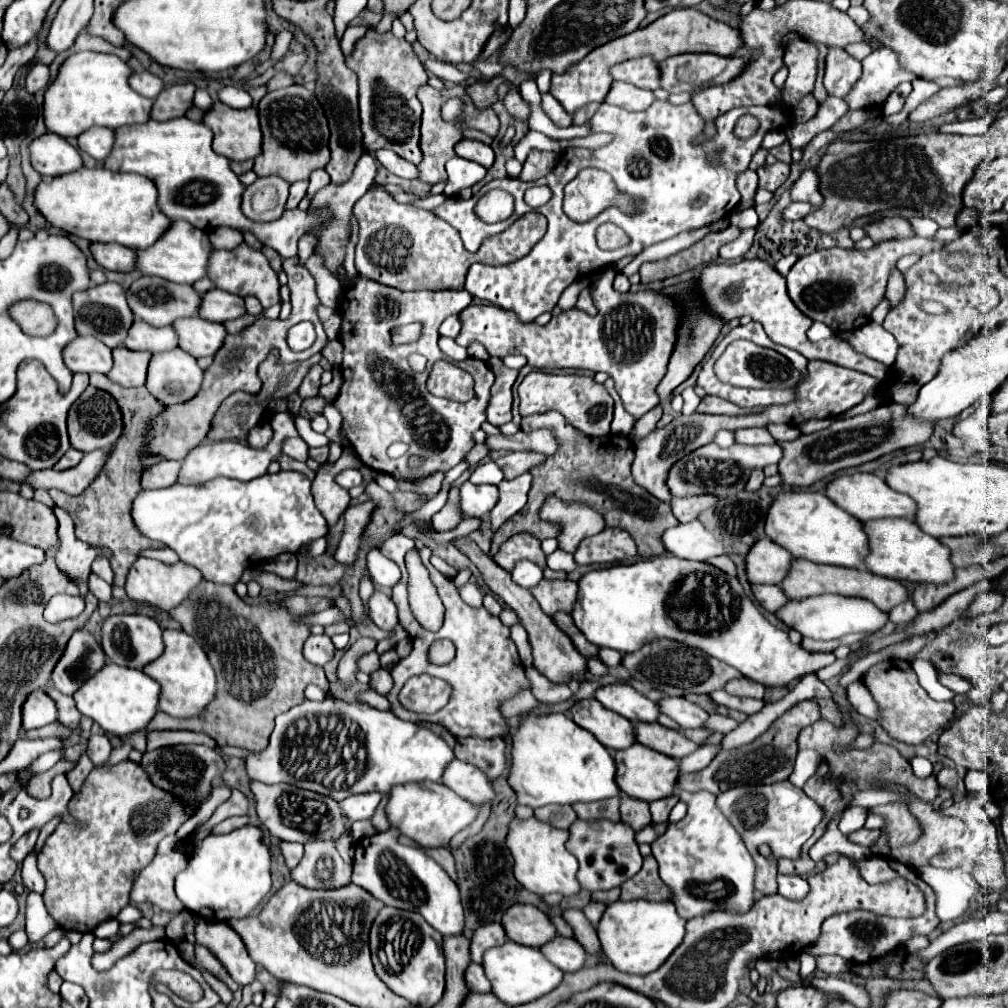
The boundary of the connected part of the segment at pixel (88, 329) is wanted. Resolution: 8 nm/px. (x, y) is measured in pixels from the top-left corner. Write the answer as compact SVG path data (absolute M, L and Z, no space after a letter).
M106 282L100 286L92 286L84 292L76 292L74 296L74 320L76 332L80 336L94 336L104 342L108 348L118 348L124 344L128 330L134 322L134 314L126 302L126 292L116 282Z

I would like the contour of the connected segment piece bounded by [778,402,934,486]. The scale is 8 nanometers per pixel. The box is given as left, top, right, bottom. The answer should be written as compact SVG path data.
M888 402L850 420L836 420L832 428L800 436L792 442L780 442L780 446L784 448L784 456L778 462L778 474L782 476L782 484L810 486L826 476L836 474L838 470L866 464L902 448L924 444L930 438L932 430L934 424L916 424L916 420L908 420L908 416L904 416L902 404Z

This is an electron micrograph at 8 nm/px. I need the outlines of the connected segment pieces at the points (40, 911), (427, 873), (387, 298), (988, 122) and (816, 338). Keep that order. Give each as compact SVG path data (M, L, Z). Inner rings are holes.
M30 892L28 902L26 902L26 934L28 934L28 940L40 942L54 928L58 928L58 924L48 914L48 910L42 902L42 896L36 892Z
M388 828L386 832L378 832L374 836L362 838L356 844L354 858L354 884L372 892L386 906L416 910L424 916L424 920L438 930L442 936L462 936L464 934L464 910L460 904L458 886L450 880L444 868L430 858L422 848L406 846L400 840L398 828Z
M358 276L348 288L348 300L344 294L340 304L340 342L344 344L344 362L340 368L344 384L334 404L344 416L342 426L346 428L346 436L364 466L376 472L392 474L404 482L418 482L430 474L448 472L474 448L474 432L480 430L480 426L486 422L490 388L494 384L494 374L488 364L476 358L466 358L456 364L470 372L476 382L476 396L468 402L438 398L426 388L430 372L428 368L442 360L442 352L438 348L440 324L448 316L460 314L470 304L472 296L466 290L402 292L364 280L362 276ZM412 322L420 322L424 326L424 334L420 334L416 342L400 346L394 344L390 332ZM410 354L422 354L428 358L428 368L424 374L412 372L408 364ZM394 442L408 444L408 452L400 458L390 458L386 450ZM410 456L422 456L424 464L420 468L408 468Z
M984 116L984 118L972 118L964 122L952 122L952 124L940 124L938 132L944 134L986 134L988 128L992 126L994 116Z
M816 322L816 324L812 324L812 328L808 330L808 338L812 340L812 342L820 342L820 340L826 340L826 338L830 338L834 332L826 326L826 324L822 324L822 322Z

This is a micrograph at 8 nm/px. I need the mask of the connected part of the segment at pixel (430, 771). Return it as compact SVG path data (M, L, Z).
M326 698L324 702L304 700L304 704L298 704L288 712L278 714L274 732L270 736L270 744L266 746L266 750L250 754L246 758L246 768L252 780L264 784L286 782L296 788L314 790L318 794L334 798L336 802L342 802L344 798L360 792L376 790L384 794L398 784L424 780L440 782L452 758L456 758L454 750L444 742L444 738L440 738L426 726L400 720L392 712L380 712L368 704Z

